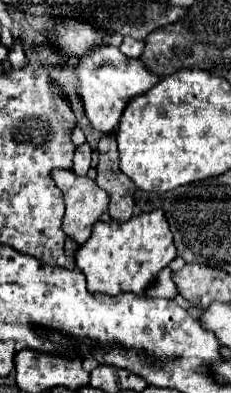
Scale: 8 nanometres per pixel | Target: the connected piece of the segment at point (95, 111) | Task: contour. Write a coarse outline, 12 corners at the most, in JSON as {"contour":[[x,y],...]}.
{"contour":[[103,45],[75,65],[91,125],[115,131],[161,79]]}

